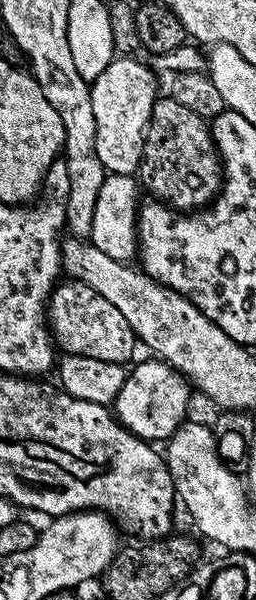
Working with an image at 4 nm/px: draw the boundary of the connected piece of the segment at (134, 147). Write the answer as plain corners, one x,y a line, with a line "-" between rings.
118,55
96,80
89,82
92,119
96,127
96,155
107,174
137,174
142,161
146,127
150,123
152,107
159,96
155,70
133,56

